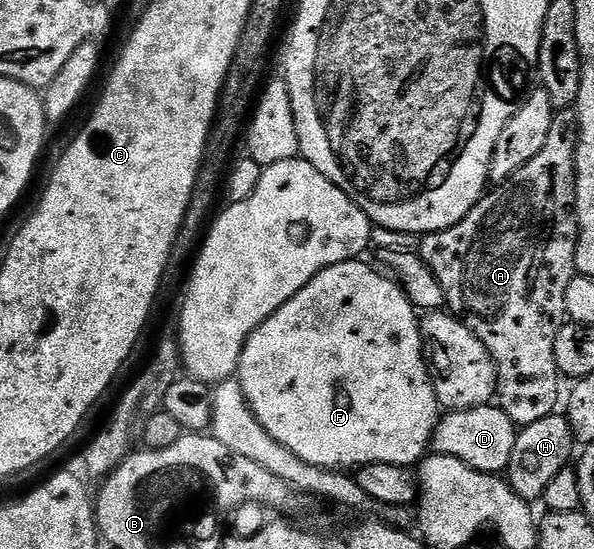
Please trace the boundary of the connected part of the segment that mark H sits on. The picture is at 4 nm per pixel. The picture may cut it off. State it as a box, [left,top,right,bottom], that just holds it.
[506,415,576,502]

